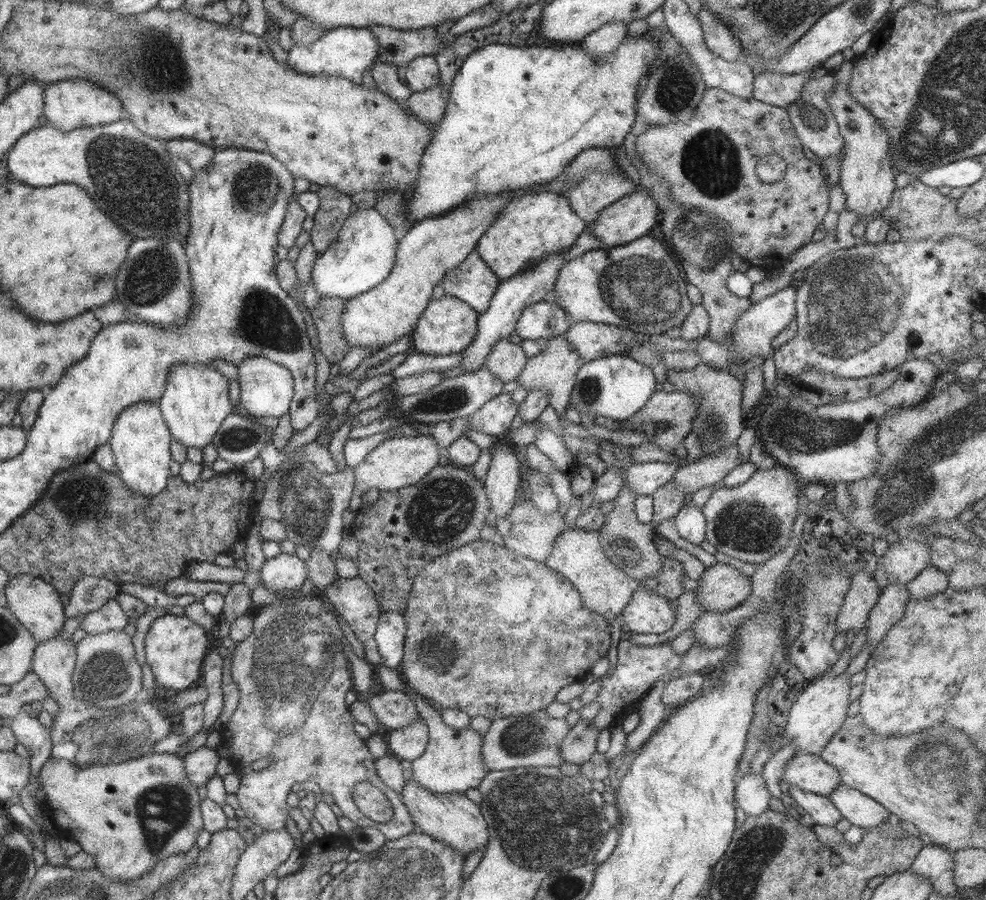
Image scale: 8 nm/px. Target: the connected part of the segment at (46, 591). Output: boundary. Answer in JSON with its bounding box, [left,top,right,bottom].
[4,575,66,643]

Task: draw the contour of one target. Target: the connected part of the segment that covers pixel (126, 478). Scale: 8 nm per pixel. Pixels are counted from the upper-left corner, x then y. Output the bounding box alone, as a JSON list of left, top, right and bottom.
[108,402,171,496]

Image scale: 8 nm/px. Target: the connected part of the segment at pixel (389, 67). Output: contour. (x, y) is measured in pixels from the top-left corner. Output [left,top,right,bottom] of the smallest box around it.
[373,61,413,103]

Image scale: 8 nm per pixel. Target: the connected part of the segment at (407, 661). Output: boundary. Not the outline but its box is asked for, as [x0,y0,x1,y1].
[401,538,612,721]

